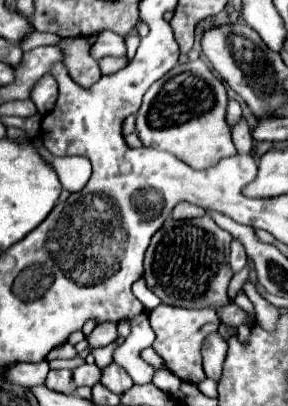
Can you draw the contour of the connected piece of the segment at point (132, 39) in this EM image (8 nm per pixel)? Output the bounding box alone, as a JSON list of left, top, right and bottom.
[125,20,141,61]

